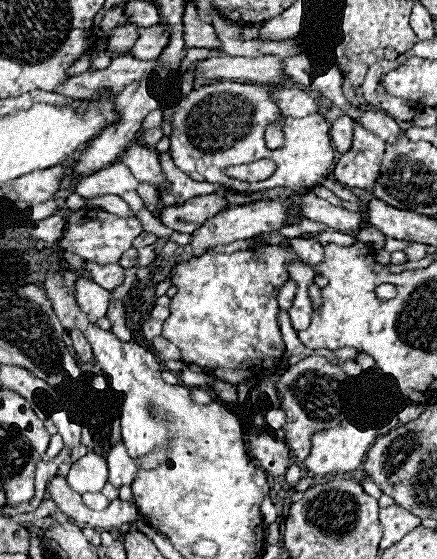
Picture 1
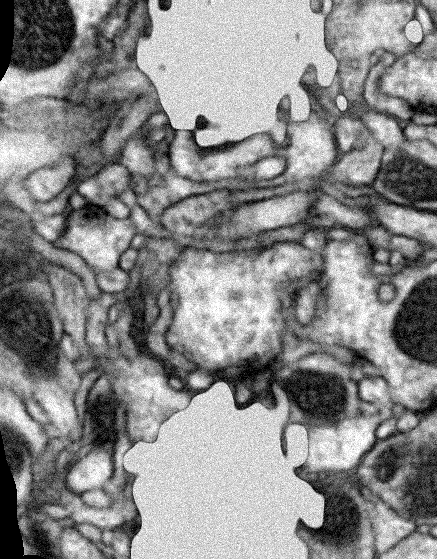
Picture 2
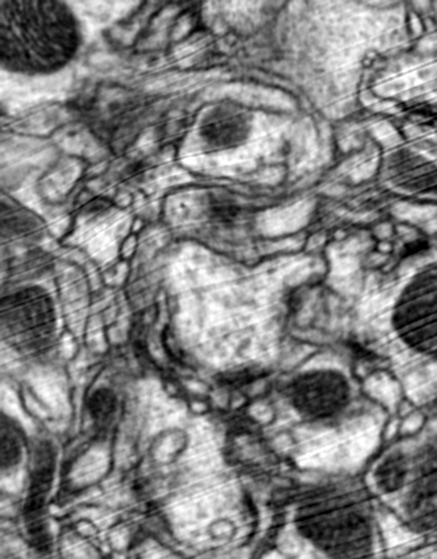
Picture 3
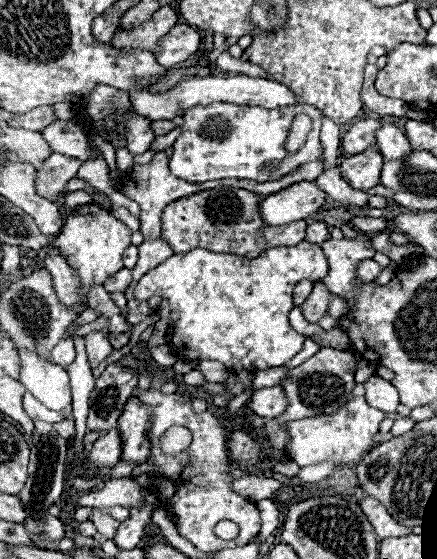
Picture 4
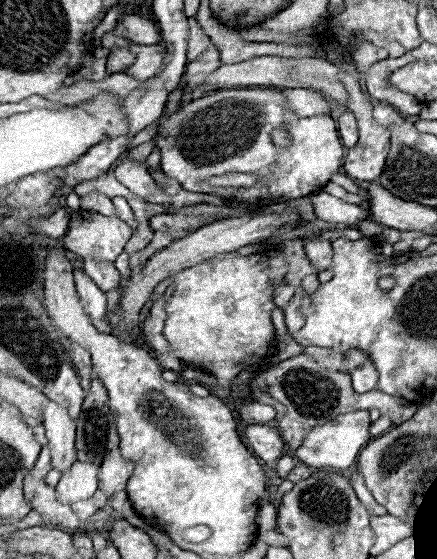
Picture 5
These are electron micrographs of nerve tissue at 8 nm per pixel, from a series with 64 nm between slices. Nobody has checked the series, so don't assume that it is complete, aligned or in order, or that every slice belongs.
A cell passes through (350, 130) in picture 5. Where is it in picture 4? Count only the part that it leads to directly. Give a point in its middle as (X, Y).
(362, 136)

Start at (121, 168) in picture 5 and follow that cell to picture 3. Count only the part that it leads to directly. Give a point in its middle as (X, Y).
(148, 140)

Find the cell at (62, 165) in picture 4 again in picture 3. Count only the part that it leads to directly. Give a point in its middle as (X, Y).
(59, 181)

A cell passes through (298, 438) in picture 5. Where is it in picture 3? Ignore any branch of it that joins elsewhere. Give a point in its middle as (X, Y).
(322, 388)

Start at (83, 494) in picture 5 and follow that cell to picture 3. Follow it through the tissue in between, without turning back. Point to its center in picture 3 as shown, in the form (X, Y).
(87, 469)

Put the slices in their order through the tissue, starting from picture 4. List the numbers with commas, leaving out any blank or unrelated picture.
4, 3, 2, 1, 5

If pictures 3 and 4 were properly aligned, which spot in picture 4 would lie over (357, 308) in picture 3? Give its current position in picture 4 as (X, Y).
(356, 315)

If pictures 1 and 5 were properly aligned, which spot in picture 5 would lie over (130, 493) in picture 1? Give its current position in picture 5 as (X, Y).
(124, 491)

